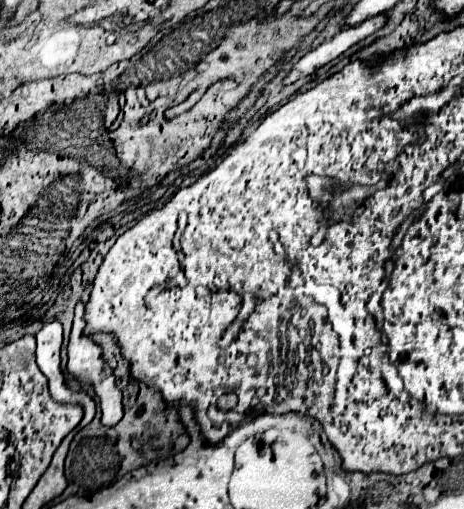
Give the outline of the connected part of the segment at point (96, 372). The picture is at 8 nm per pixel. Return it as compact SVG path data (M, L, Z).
M79 300L77 306L75 306L75 320L73 320L73 330L71 330L71 338L69 338L69 362L67 362L67 370L77 380L93 384L93 388L95 388L99 400L101 400L101 412L103 412L101 422L105 426L115 426L123 418L123 404L121 404L123 396L121 396L121 390L115 384L113 370L101 358L103 356L101 348L91 340L91 336L85 334L85 318L83 316L85 316L85 304Z

